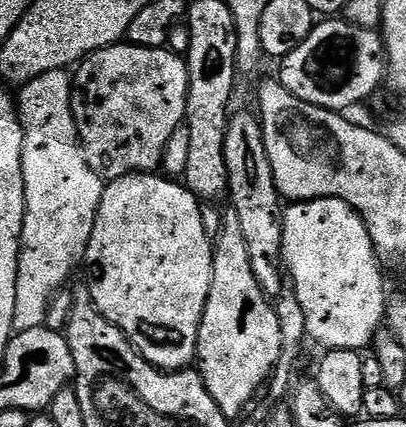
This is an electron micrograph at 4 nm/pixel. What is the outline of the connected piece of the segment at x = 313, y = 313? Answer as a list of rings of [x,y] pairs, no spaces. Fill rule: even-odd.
[[[339,198],[296,202],[288,208],[283,211],[282,219],[282,259],[294,280],[292,288],[304,311],[307,335],[325,349],[367,349],[385,319],[388,293],[384,290],[382,264],[362,217]]]

